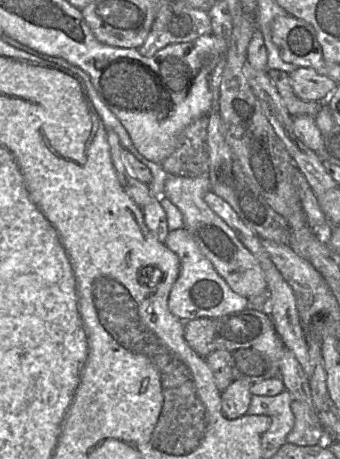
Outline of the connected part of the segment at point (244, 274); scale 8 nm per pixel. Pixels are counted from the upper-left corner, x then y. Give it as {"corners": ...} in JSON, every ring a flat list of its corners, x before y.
{"corners":[[208,174,198,177,168,176,163,195,167,197,182,213,184,227,195,240,202,254,212,263,218,274,237,294,246,298,257,296,267,290,267,282,263,271,254,255,238,239,235,232,204,201,204,195,210,189]]}

